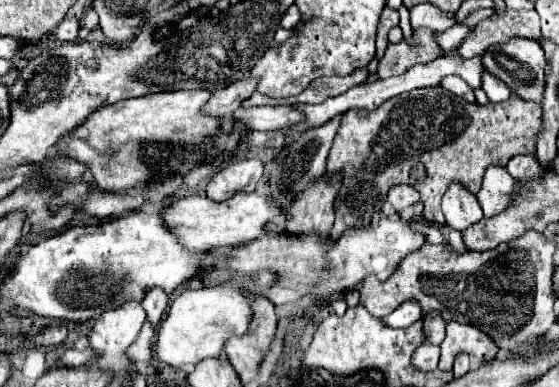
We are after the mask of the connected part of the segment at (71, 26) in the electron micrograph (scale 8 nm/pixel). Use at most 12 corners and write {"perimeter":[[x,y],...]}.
{"perimeter":[[64,19],[56,25],[58,41],[78,39],[78,21]]}

